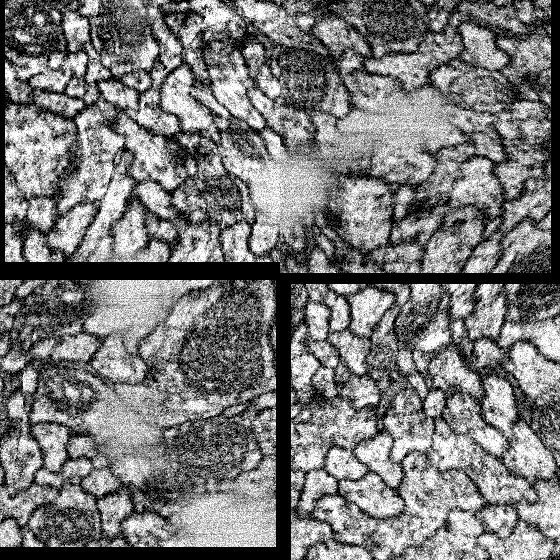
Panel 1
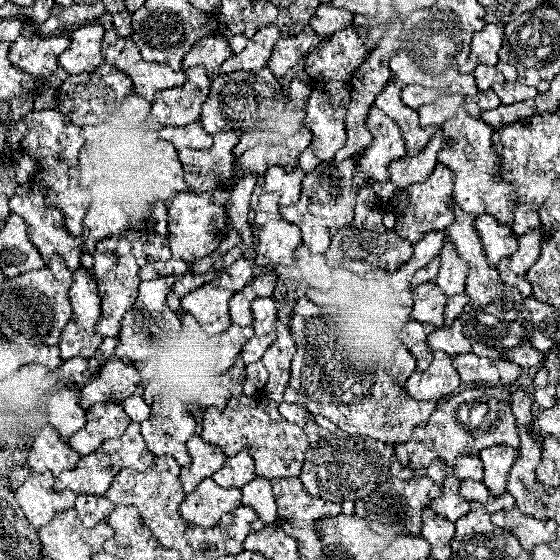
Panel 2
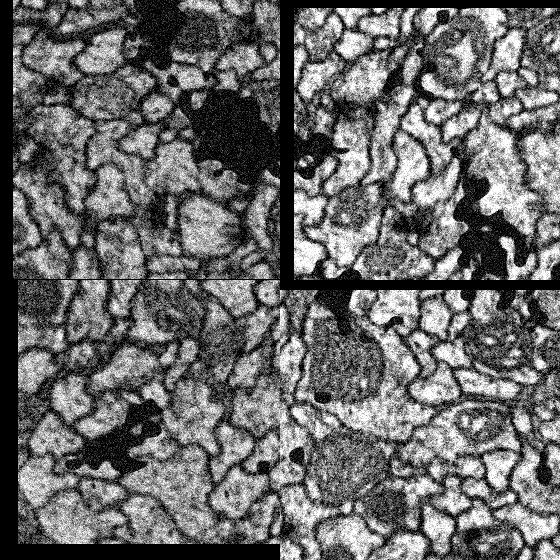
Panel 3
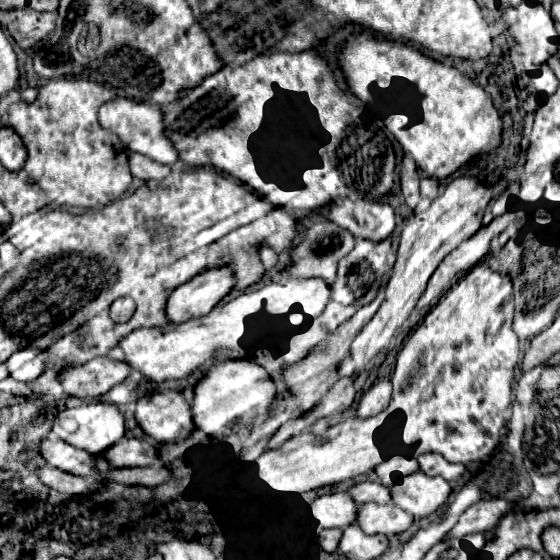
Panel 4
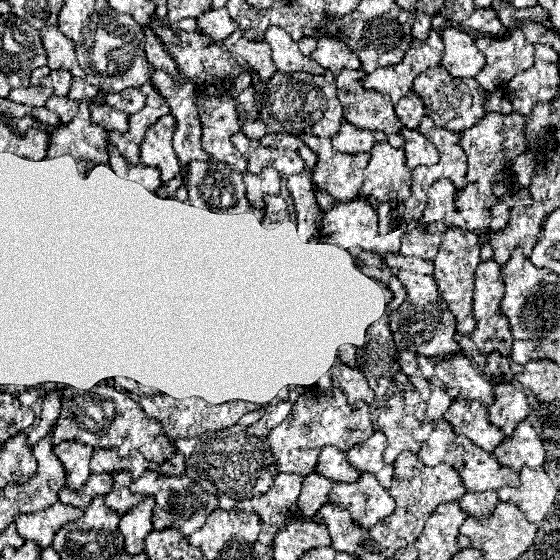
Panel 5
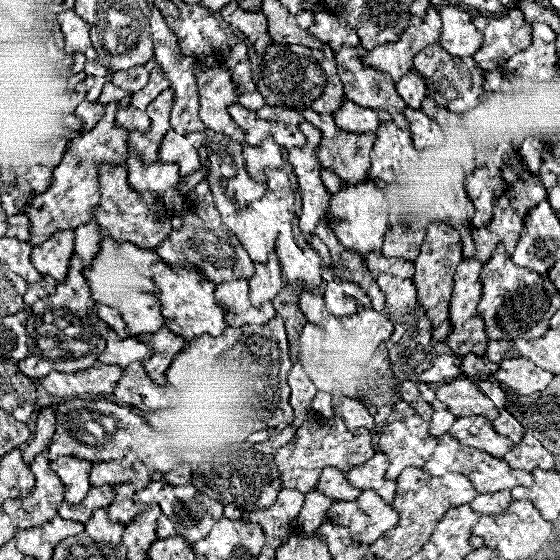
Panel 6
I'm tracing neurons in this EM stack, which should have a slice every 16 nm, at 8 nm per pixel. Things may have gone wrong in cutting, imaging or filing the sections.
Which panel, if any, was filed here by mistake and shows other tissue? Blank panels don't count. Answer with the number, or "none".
4

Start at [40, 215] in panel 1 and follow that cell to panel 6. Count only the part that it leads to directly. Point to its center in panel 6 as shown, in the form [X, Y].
[18, 226]

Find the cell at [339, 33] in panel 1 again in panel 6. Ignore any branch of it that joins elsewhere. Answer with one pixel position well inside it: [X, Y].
[331, 29]

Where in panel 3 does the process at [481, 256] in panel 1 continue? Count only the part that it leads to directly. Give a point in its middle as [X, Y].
[87, 318]

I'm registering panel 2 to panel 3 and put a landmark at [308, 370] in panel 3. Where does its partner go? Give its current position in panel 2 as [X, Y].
[297, 373]

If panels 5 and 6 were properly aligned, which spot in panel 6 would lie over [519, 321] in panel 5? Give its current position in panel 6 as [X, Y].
[494, 323]

